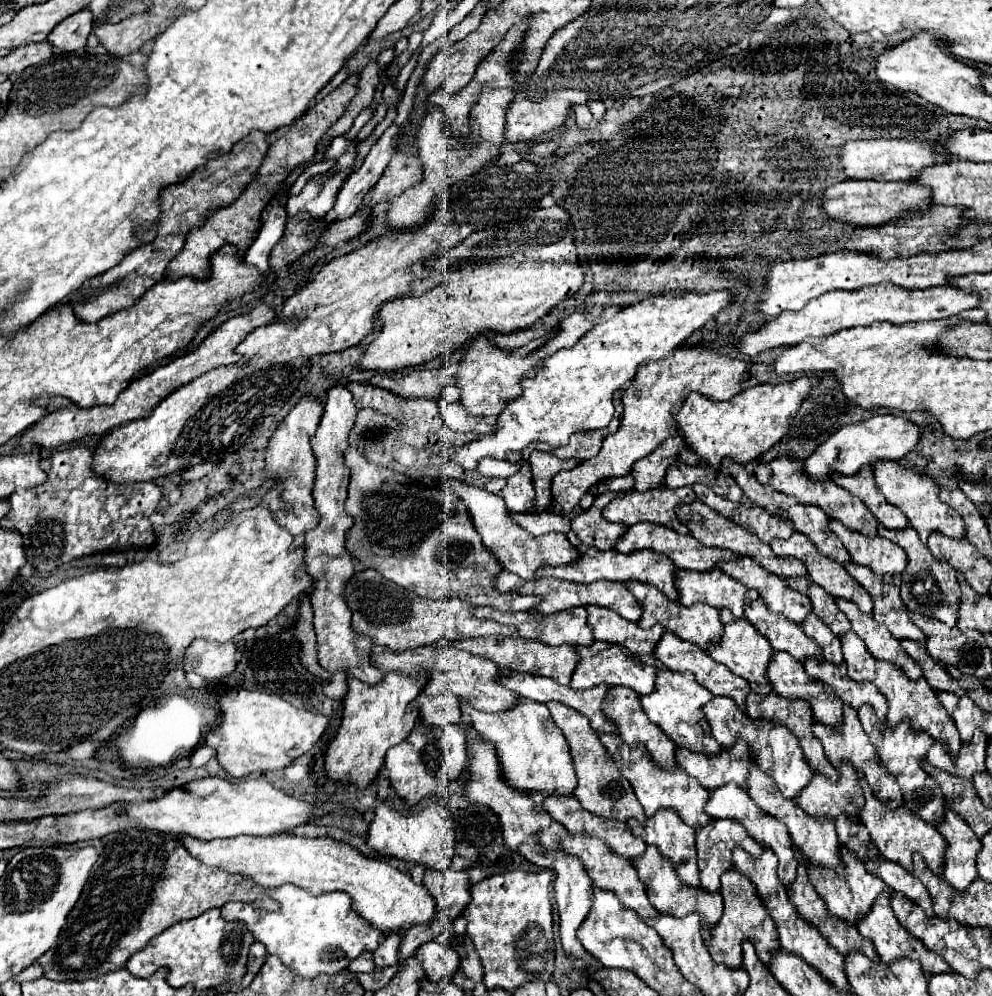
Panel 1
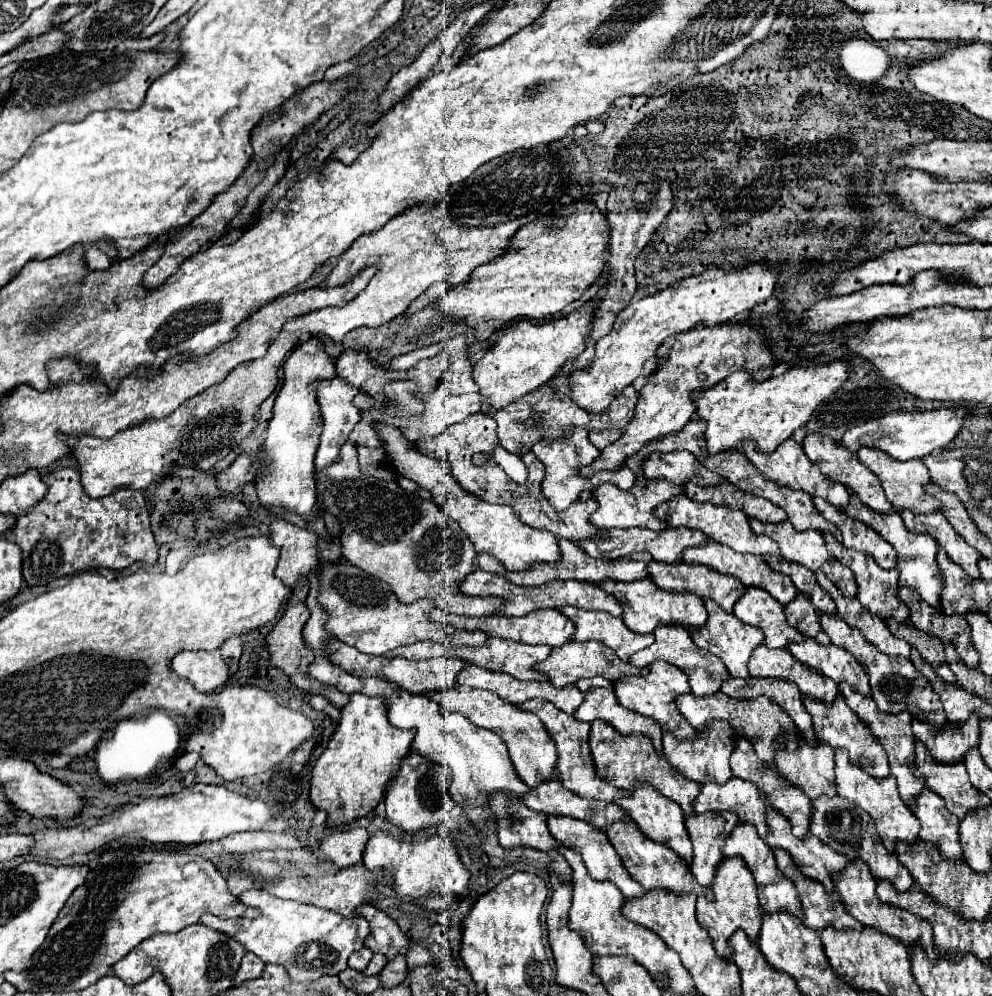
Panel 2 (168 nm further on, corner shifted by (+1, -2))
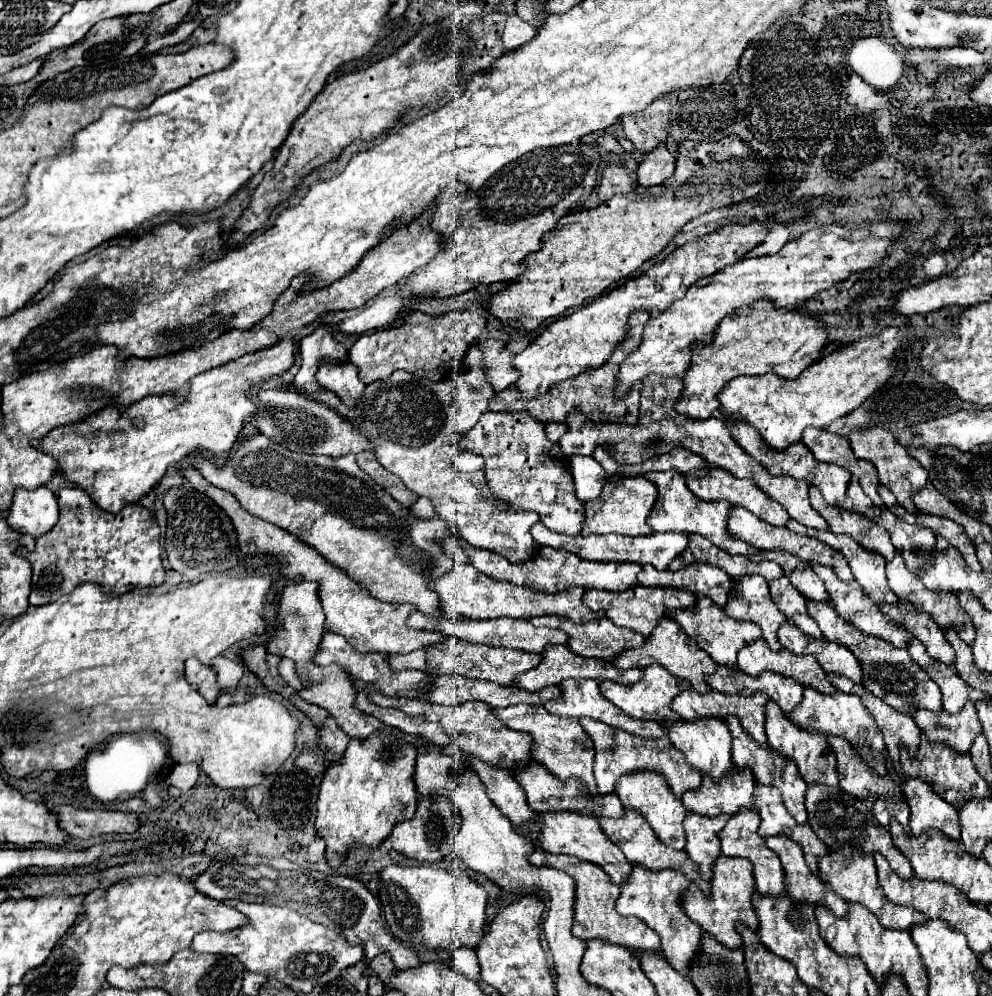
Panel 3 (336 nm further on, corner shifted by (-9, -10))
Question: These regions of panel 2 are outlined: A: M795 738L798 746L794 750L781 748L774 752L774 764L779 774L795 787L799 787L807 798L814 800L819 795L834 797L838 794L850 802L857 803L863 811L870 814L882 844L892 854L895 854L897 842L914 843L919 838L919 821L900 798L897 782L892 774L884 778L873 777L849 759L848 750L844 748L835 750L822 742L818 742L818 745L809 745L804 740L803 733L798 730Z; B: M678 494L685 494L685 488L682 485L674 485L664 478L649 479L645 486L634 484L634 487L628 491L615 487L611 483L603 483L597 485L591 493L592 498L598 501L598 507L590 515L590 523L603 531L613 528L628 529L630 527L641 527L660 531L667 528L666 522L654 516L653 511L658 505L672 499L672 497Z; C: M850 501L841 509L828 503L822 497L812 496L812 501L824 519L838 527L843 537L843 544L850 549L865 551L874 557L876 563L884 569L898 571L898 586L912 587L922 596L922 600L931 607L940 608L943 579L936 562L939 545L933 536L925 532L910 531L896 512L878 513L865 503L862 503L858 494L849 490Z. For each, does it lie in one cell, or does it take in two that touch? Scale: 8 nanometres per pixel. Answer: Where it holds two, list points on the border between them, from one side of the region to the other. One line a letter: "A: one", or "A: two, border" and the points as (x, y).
A: two, border (835, 750), (833, 762), (835, 790), (837, 793)
B: one
C: two, border (843, 509), (852, 518), (856, 518), (870, 526), (892, 547), (896, 555), (895, 568)

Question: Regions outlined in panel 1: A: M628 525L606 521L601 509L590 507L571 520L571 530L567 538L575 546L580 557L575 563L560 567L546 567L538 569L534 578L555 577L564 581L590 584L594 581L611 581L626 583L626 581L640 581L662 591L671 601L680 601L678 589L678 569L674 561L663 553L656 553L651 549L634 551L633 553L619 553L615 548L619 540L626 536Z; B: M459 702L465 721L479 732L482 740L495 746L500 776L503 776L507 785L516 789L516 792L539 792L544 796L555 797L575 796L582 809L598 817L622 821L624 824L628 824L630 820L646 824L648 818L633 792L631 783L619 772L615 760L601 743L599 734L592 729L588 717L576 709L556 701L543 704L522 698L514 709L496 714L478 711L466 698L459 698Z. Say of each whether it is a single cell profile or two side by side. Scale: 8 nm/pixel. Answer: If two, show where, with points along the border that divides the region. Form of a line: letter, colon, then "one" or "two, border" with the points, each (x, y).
A: two, border (573, 530), (583, 543), (596, 547), (600, 551), (614, 549)
B: two, border (546, 704), (552, 720), (562, 732), (568, 744), (576, 776), (573, 795)

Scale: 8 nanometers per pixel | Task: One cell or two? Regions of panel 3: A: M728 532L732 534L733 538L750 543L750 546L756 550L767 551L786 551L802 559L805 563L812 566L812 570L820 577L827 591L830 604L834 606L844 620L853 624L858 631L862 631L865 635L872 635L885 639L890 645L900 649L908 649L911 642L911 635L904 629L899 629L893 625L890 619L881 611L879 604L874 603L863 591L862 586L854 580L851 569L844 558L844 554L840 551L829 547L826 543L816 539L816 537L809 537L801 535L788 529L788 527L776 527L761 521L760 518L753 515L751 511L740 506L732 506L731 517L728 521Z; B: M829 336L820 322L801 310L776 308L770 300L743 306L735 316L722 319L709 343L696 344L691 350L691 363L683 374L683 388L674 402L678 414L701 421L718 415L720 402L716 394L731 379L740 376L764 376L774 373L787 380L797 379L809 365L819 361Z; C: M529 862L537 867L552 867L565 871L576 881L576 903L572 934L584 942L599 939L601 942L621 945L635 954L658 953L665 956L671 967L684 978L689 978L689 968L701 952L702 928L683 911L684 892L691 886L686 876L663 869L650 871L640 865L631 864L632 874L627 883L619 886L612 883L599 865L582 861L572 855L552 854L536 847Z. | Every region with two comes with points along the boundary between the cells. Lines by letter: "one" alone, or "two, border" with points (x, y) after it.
A: two, border (808, 562), (812, 561), (829, 566), (844, 581), (853, 580)
B: one
C: two, border (620, 886), (615, 908), (623, 916), (635, 916), (649, 926), (659, 937), (664, 955)

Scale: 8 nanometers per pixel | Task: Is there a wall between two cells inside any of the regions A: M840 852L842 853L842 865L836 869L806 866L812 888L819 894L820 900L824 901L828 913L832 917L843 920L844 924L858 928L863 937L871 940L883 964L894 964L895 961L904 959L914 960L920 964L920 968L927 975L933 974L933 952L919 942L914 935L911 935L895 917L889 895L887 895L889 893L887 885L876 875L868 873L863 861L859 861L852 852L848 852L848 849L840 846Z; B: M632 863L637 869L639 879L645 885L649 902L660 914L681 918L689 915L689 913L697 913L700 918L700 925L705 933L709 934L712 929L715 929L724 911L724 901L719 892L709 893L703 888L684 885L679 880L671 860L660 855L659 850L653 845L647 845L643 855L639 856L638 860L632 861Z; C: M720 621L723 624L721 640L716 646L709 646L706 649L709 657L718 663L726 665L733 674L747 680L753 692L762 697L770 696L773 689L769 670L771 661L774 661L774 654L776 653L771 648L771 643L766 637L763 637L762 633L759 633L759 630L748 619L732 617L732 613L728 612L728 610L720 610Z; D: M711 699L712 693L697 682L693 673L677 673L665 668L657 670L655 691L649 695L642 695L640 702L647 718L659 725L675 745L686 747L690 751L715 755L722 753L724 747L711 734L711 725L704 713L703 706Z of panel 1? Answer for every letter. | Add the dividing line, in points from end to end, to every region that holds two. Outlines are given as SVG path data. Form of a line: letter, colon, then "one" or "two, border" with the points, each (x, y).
A: two, border (886, 894), (881, 894), (874, 901), (858, 927)
B: one
C: one
D: one

